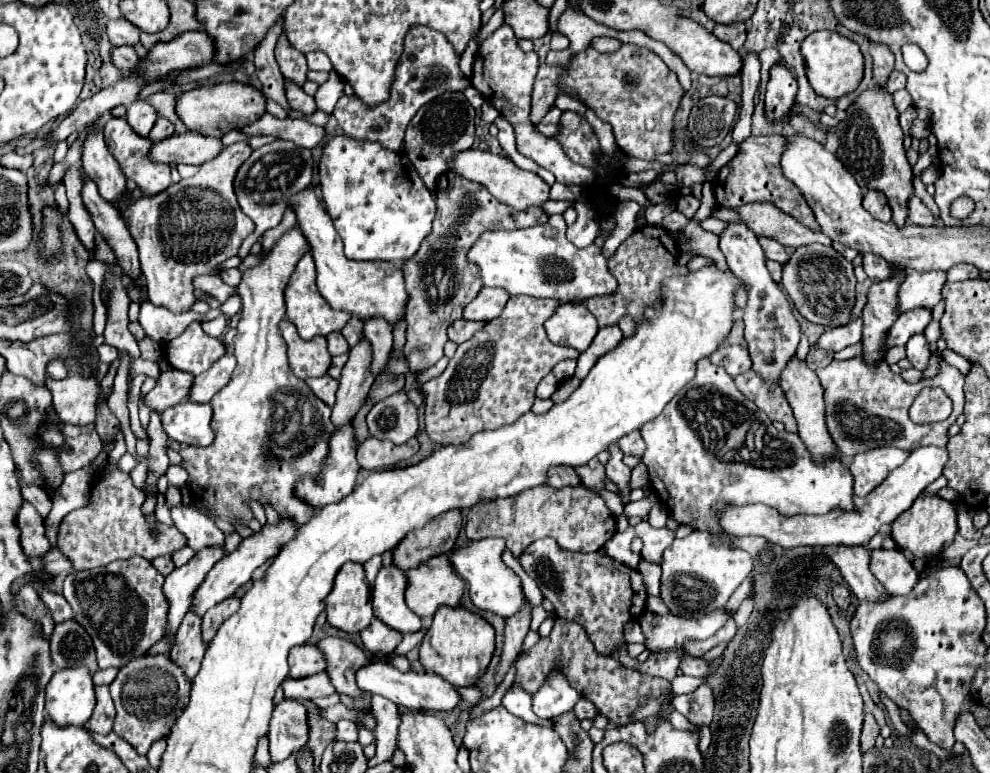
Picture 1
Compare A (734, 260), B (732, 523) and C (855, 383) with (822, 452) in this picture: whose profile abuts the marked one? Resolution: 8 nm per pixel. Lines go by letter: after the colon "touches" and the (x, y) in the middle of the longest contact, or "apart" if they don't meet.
A: touches (783, 369)
B: apart
C: touches (825, 414)

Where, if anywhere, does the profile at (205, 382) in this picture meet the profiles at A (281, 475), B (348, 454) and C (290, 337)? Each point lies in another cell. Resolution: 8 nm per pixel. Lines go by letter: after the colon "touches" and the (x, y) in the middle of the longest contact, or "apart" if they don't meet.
A: touches (231, 374)
B: apart
C: apart

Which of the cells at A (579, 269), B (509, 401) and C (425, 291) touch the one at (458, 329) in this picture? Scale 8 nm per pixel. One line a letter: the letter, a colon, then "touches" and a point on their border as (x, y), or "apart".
A: apart
B: touches (473, 334)
C: touches (449, 326)

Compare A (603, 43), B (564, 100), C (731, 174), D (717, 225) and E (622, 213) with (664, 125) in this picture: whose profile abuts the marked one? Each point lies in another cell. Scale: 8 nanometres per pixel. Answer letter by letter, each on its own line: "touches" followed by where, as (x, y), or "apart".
A: touches (605, 52)
B: touches (571, 96)
C: apart
D: apart
E: apart

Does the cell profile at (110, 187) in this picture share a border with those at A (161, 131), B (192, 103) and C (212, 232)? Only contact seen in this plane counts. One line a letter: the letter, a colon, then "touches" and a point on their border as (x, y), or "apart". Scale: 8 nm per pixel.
A: apart
B: apart
C: touches (120, 197)

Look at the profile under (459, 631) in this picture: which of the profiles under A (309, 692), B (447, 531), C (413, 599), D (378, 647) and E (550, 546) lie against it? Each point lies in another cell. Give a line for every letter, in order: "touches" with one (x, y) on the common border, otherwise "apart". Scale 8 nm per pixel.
A: apart
B: apart
C: touches (437, 608)
D: apart
E: apart

